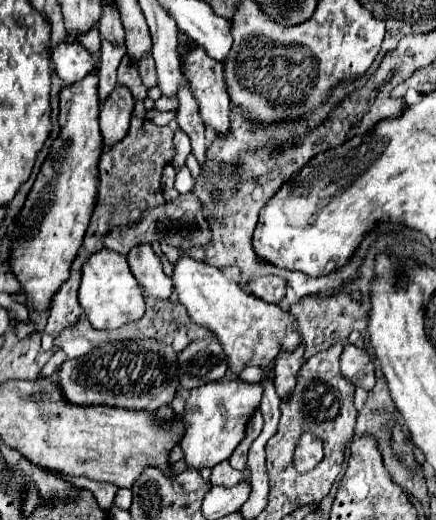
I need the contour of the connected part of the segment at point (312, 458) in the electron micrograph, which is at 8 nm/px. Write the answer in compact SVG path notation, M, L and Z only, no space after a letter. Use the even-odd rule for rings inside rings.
M306 431L304 435L300 435L298 447L294 449L294 465L296 465L296 471L300 471L300 473L312 471L322 461L322 455L324 455L322 441L316 435L310 435Z

